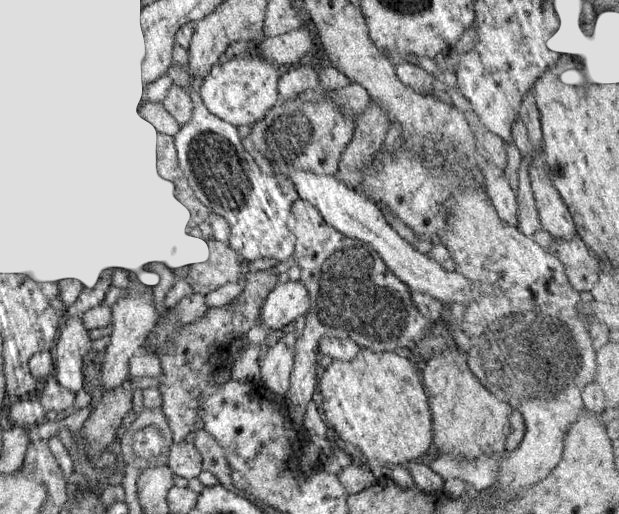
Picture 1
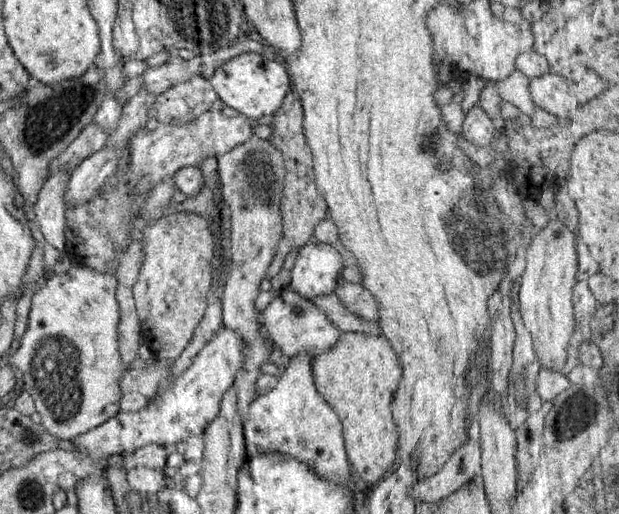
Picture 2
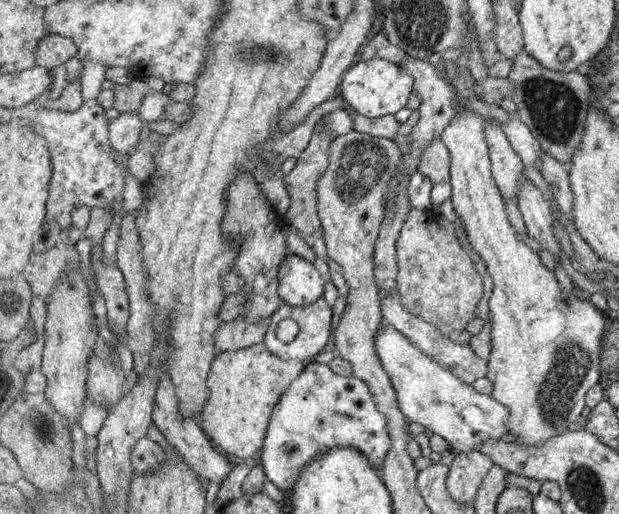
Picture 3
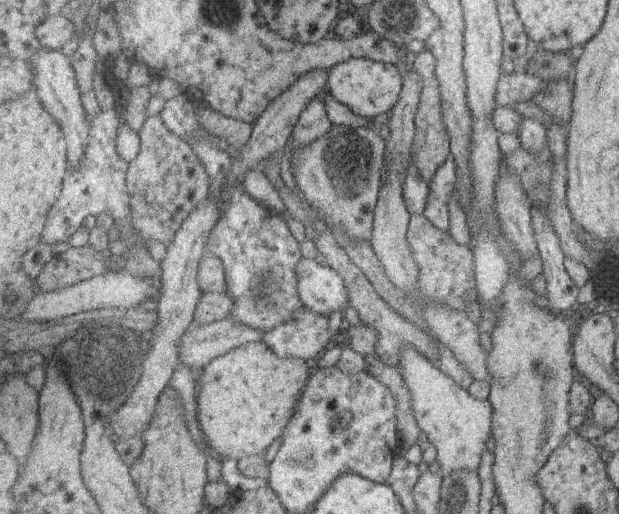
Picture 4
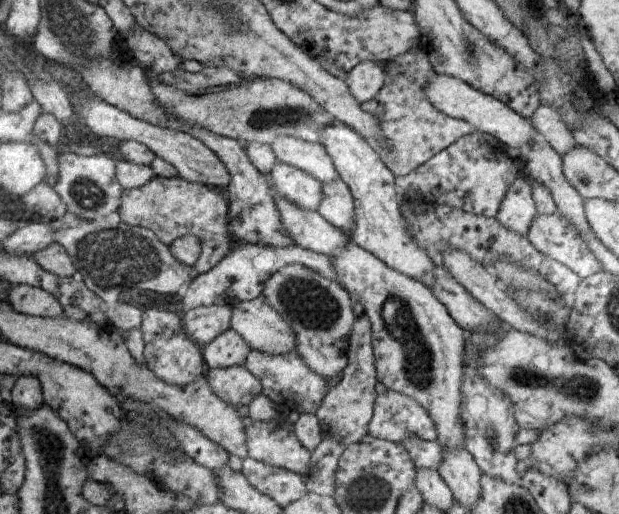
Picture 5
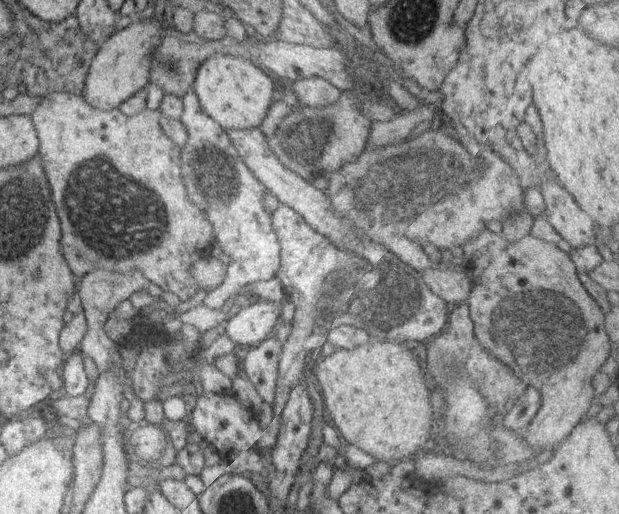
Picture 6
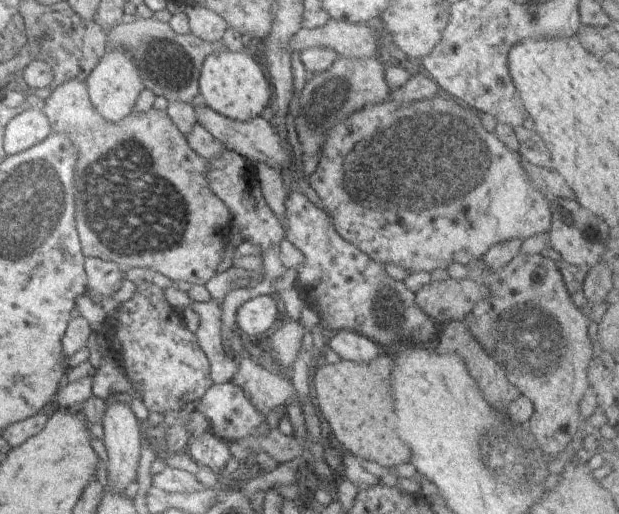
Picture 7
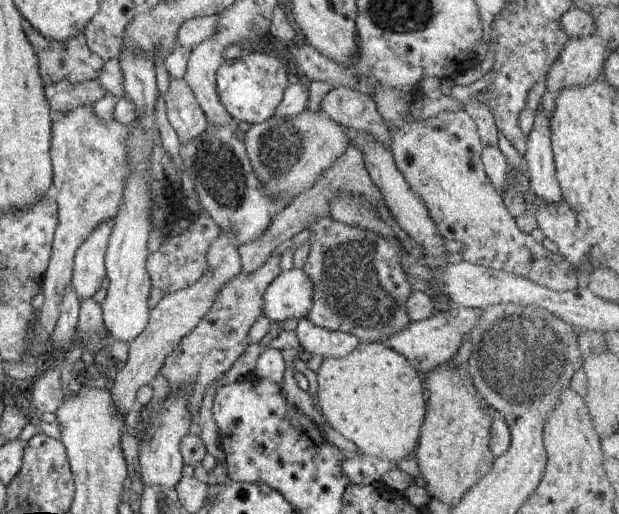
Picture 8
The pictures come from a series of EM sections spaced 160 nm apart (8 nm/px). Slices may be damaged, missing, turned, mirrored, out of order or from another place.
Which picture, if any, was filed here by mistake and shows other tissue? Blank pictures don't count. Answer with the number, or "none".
5

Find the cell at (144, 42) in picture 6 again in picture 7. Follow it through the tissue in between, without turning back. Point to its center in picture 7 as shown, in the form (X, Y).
(112, 88)

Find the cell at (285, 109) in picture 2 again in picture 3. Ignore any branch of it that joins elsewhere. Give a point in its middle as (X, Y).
(303, 181)

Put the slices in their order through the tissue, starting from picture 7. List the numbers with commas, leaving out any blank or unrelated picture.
7, 6, 1, 8, 4, 3, 2

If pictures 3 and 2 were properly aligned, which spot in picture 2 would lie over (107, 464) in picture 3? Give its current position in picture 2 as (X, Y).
(511, 456)

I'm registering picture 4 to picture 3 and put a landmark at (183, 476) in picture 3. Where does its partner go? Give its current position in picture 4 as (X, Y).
(186, 476)

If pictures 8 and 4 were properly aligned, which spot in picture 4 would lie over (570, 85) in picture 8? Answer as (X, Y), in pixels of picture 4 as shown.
(48, 85)

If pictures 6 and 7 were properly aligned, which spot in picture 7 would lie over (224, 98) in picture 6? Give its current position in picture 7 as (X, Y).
(233, 96)

